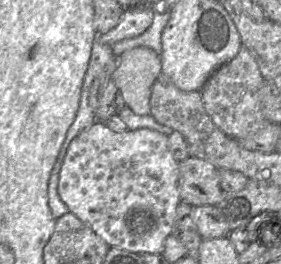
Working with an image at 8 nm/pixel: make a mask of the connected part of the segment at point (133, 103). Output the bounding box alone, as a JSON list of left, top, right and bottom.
[111,47,161,115]

